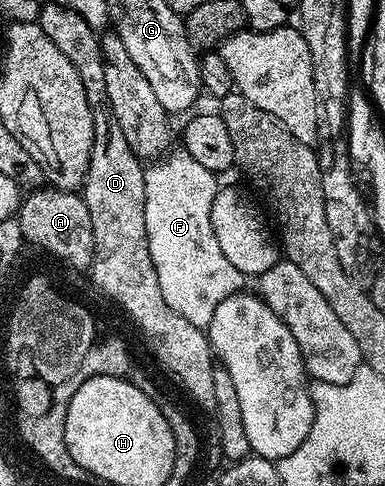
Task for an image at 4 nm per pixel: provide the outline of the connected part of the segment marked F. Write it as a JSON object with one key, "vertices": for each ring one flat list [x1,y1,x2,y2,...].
{"vertices":[[187,152,172,153,154,160,150,164,153,166,145,169,147,243,171,311,179,311,187,323,208,330,215,307,232,293,242,292,247,278,231,267,211,227,211,203,219,188,218,174,195,163]]}

